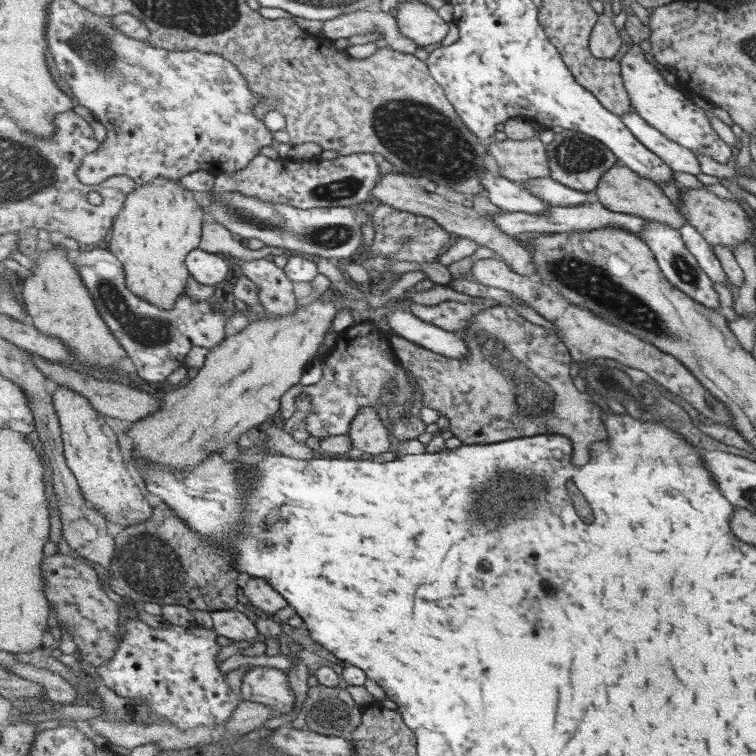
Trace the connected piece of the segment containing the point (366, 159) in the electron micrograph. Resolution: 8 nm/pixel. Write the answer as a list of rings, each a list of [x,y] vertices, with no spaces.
[[[371,153],[340,155],[336,159],[315,157],[309,161],[291,161],[289,158],[272,160],[259,155],[233,175],[217,175],[209,198],[212,201],[224,197],[228,192],[239,191],[245,196],[257,197],[268,203],[290,204],[305,210],[347,207],[367,200],[381,180],[381,168]]]

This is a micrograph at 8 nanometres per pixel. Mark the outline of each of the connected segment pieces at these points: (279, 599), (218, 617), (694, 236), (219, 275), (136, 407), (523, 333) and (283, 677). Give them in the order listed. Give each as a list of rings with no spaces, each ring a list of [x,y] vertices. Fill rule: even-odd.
[[[250,577],[243,588],[249,602],[264,613],[274,614],[289,606],[289,601],[267,579]]]
[[[236,610],[215,611],[212,613],[214,629],[219,635],[232,639],[233,641],[247,640],[255,642],[259,636],[255,619],[250,613]]]
[[[687,223],[678,231],[685,248],[695,257],[698,265],[712,282],[725,282],[727,280],[725,273],[723,273],[719,261],[715,259],[712,247],[703,240],[703,237]]]
[[[201,248],[190,252],[186,265],[190,274],[205,285],[219,284],[231,273],[227,260],[217,256],[217,253],[210,253]]]
[[[29,350],[24,351],[25,354],[29,355],[31,360],[35,362],[35,366],[45,374],[45,377],[47,377],[50,384],[65,385],[65,388],[79,392],[79,394],[85,396],[87,400],[90,400],[91,404],[95,409],[99,410],[99,414],[102,416],[135,424],[138,421],[143,420],[143,418],[148,418],[151,414],[155,414],[155,412],[161,408],[161,403],[163,403],[162,401],[159,402],[159,400],[155,400],[153,396],[149,396],[149,394],[146,394],[145,392],[139,392],[139,390],[131,388],[124,382],[95,380],[95,378],[90,375],[83,374],[76,369],[73,369],[71,366],[61,366],[58,362],[52,362],[34,352],[30,352]]]
[[[495,304],[473,316],[471,328],[457,332],[469,347],[466,359],[450,359],[430,351],[420,344],[391,334],[391,346],[408,369],[422,391],[424,406],[433,409],[451,420],[452,433],[467,444],[496,444],[516,438],[563,432],[575,442],[575,464],[587,464],[591,460],[589,446],[599,440],[607,440],[607,428],[603,424],[601,408],[591,400],[587,392],[579,392],[569,376],[572,354],[557,332],[525,320],[510,306]]]
[[[257,666],[242,678],[241,695],[244,700],[272,706],[276,714],[289,714],[295,708],[295,691],[284,670]]]

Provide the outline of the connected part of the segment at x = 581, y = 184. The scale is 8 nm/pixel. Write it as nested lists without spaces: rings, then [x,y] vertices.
[[[563,129],[555,134],[554,139],[546,144],[546,149],[550,157],[550,178],[581,192],[597,191],[602,176],[619,163],[616,154],[606,144],[584,132],[574,130]]]

